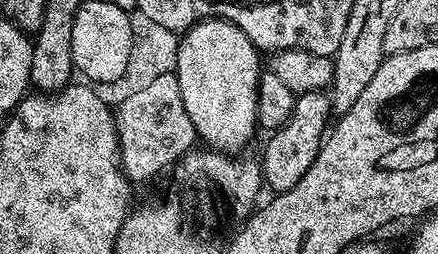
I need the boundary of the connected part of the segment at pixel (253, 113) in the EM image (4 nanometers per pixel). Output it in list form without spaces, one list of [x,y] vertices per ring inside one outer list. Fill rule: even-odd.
[[[200,20],[189,31],[182,33],[174,73],[181,86],[181,102],[185,102],[189,122],[193,122],[196,137],[208,149],[239,154],[257,133],[257,90],[261,71],[259,56],[261,57],[260,49],[249,42],[247,35],[228,20]]]

